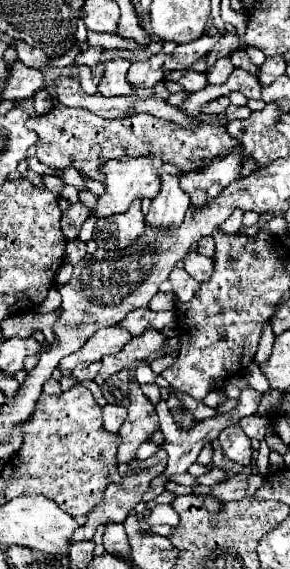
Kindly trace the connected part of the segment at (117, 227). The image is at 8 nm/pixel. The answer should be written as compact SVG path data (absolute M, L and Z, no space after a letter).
M136 200L136 204L130 206L130 212L100 218L94 240L98 242L98 248L124 250L144 234L144 226L146 224L140 212L140 200Z

